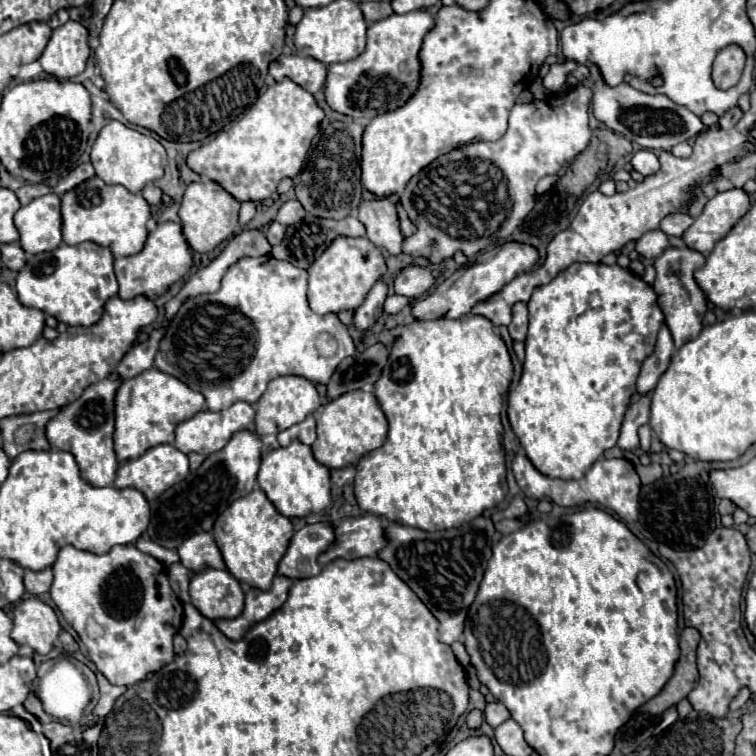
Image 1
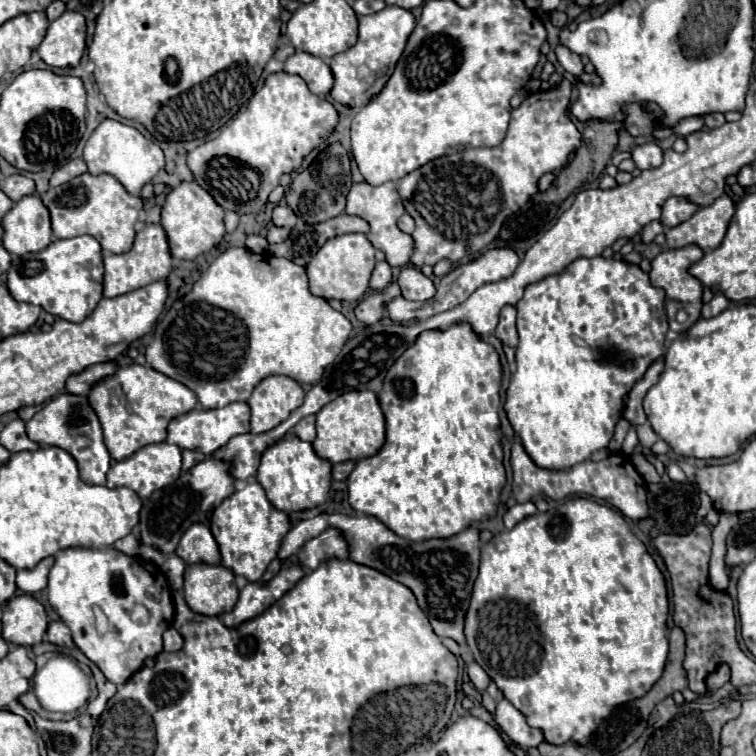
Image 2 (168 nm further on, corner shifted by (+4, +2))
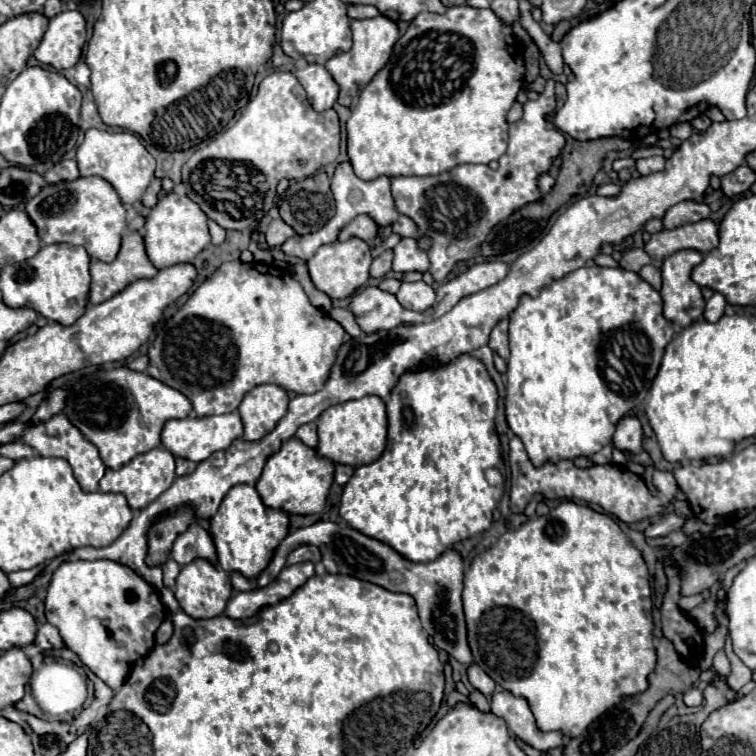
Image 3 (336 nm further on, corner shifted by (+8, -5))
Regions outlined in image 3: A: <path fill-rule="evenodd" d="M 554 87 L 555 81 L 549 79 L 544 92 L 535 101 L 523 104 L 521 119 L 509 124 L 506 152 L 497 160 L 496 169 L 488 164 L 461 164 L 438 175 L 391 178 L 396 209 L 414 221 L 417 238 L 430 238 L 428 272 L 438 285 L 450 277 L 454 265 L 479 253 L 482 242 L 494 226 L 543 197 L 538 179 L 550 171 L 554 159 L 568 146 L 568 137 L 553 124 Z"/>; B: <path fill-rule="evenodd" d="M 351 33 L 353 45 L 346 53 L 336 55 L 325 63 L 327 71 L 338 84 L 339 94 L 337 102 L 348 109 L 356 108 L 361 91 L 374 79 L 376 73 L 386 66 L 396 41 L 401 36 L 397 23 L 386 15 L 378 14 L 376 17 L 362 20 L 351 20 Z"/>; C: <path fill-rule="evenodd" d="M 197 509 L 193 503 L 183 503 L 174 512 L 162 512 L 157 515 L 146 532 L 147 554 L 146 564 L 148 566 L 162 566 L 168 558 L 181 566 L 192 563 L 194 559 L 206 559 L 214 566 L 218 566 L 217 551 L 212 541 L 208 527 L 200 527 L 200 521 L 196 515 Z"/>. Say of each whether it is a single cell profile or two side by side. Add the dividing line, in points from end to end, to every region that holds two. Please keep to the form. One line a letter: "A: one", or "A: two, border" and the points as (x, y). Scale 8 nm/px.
A: one
B: one
C: two, border (198, 521), (193, 521), (173, 541), (170, 550), (171, 557)

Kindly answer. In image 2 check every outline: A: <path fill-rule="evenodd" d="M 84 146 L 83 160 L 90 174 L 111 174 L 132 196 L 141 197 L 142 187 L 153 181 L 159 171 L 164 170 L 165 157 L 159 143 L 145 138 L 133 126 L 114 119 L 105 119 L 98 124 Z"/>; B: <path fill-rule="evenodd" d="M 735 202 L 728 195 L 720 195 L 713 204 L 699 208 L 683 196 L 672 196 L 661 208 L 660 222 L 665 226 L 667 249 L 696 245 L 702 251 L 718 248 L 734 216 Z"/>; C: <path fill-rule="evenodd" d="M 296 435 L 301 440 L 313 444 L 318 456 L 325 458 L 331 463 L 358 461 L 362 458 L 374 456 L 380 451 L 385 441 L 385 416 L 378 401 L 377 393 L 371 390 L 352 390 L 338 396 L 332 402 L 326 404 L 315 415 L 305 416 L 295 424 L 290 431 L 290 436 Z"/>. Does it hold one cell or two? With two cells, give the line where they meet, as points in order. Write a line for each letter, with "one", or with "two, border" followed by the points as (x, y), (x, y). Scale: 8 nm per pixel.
A: one
B: two, border (699, 208), (688, 219), (665, 229)
C: two, border (315, 414), (314, 426), (316, 434), (311, 443)

